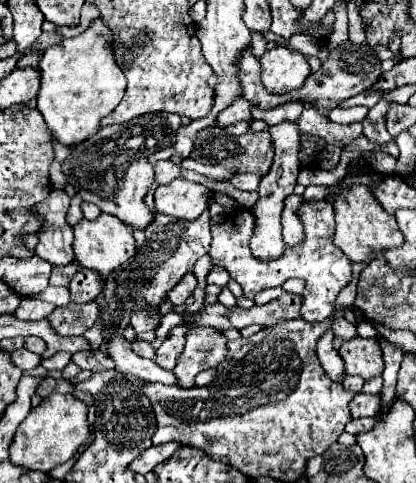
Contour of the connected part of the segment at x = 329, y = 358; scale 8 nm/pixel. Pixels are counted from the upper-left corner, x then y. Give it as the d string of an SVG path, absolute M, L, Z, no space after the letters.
M327 331L327 333L319 339L319 343L317 343L317 357L319 357L325 373L329 375L329 379L335 381L335 383L343 383L343 379L345 379L343 359L341 359L339 353L333 349L331 341L333 341L333 333Z

